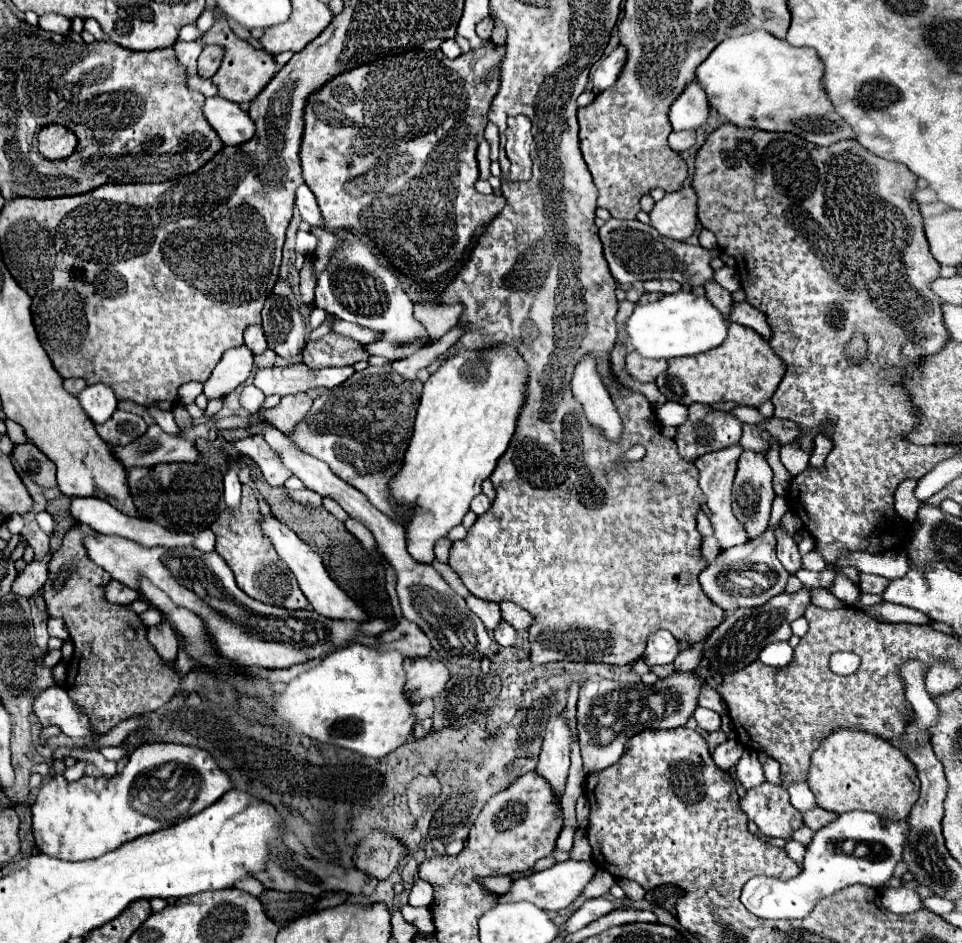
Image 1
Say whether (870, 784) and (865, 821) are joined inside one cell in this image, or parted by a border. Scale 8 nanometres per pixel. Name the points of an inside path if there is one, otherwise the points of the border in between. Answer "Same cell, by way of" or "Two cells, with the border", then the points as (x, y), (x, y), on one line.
Two cells, with the border (837, 815), (854, 810), (863, 810), (864, 812), (873, 812), (885, 821), (907, 820)

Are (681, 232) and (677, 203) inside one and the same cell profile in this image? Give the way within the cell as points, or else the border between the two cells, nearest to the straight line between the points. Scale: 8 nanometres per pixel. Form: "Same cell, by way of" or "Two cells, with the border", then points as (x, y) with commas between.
Same cell, by way of (681, 218)

